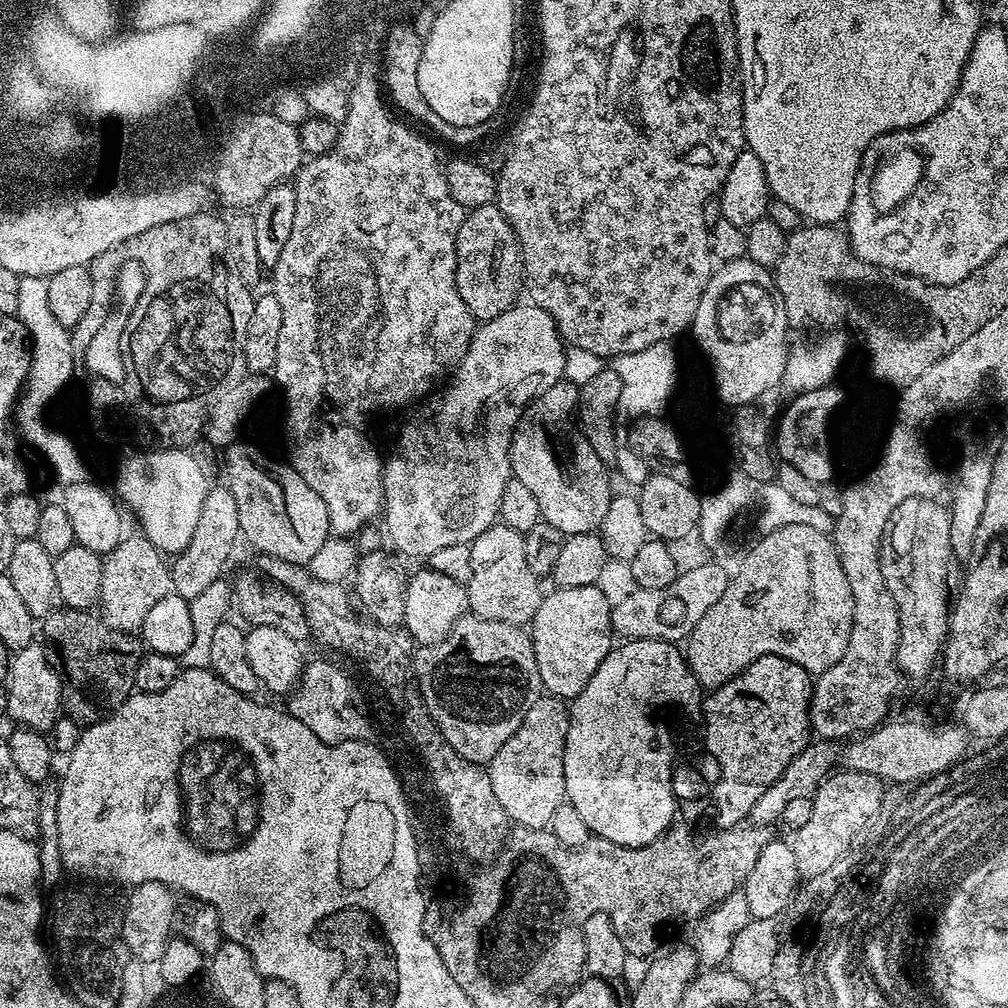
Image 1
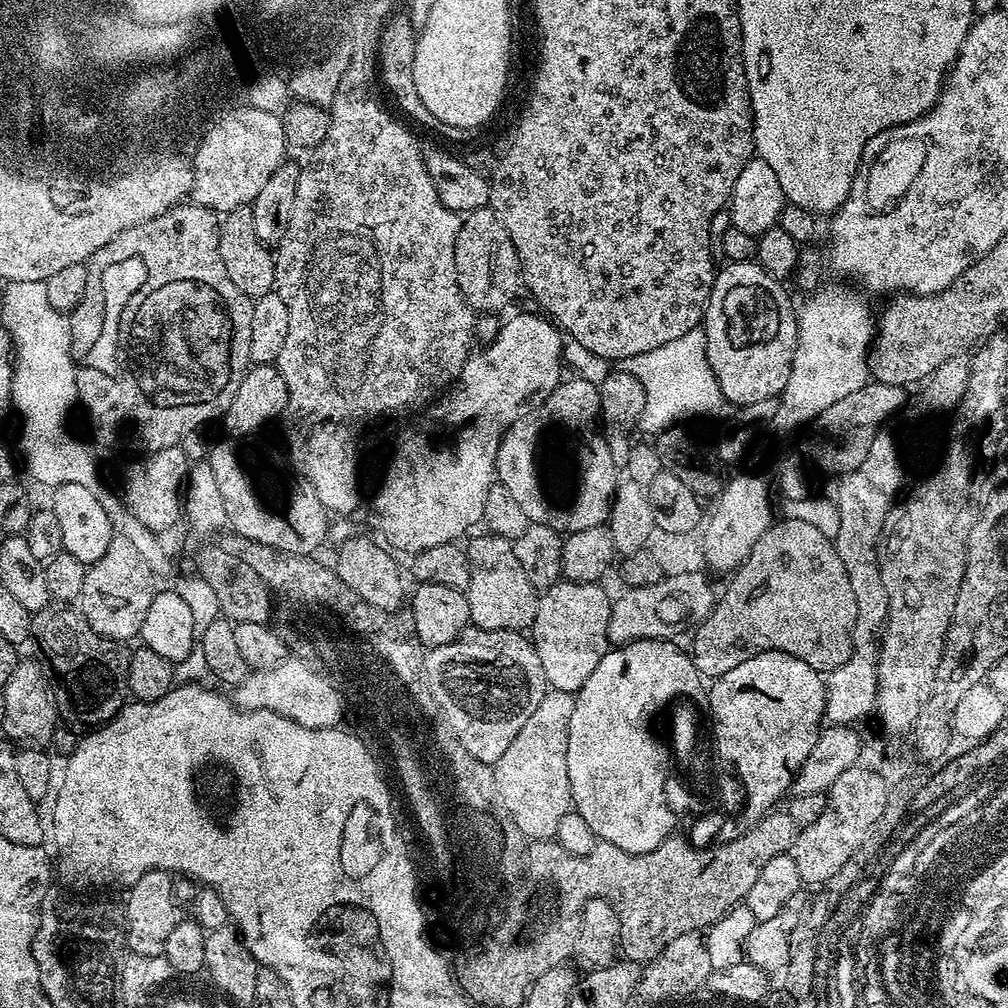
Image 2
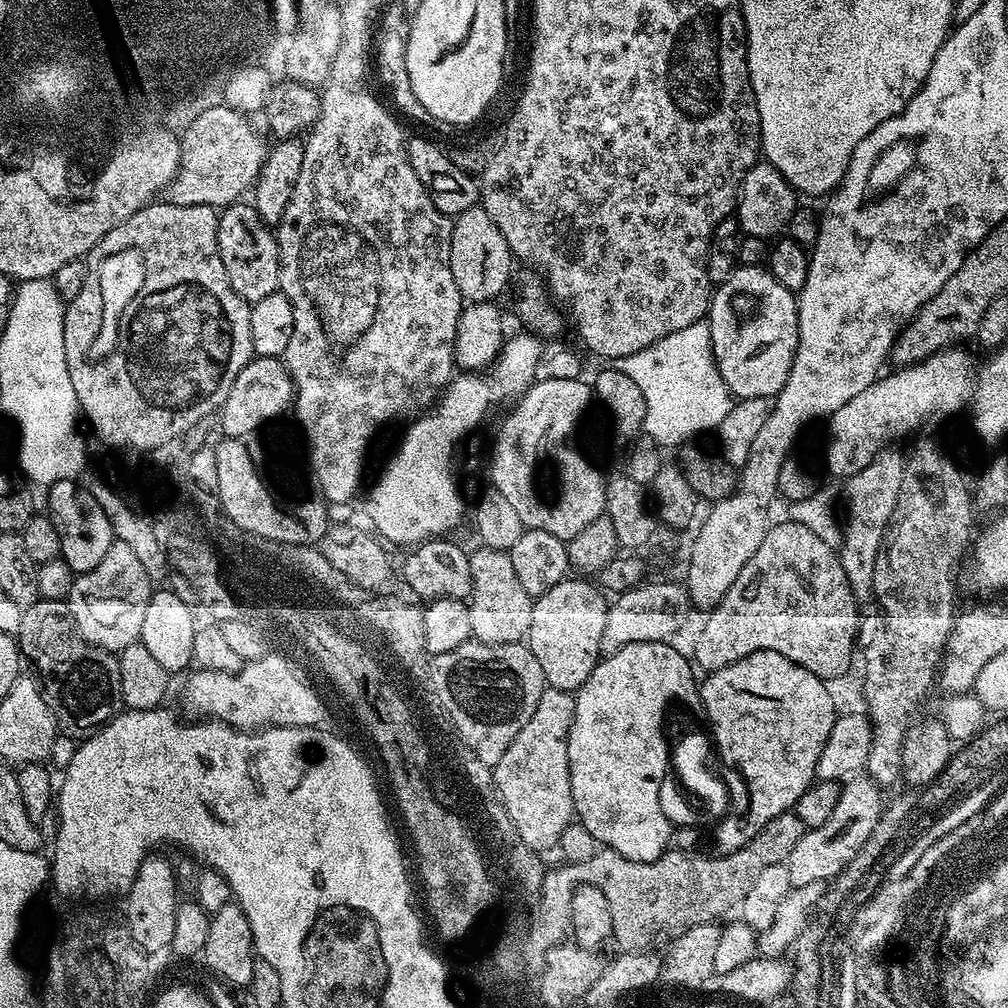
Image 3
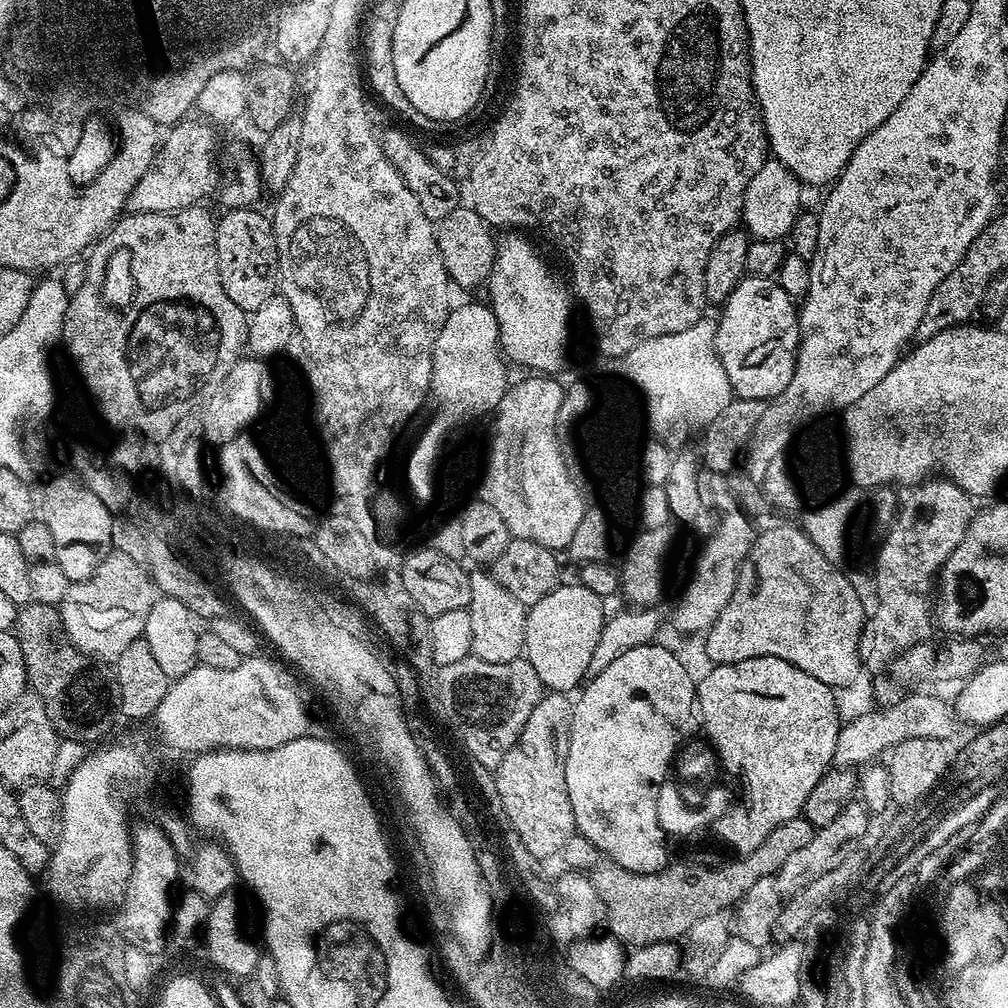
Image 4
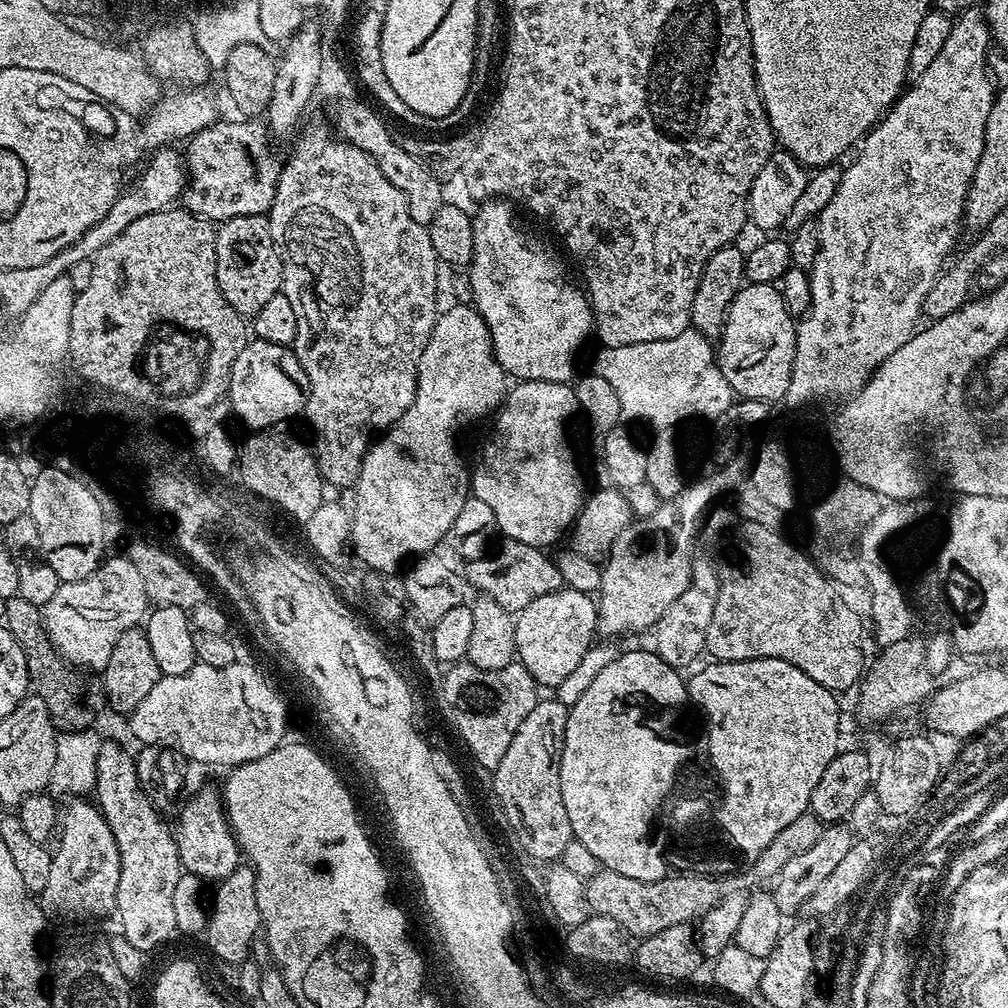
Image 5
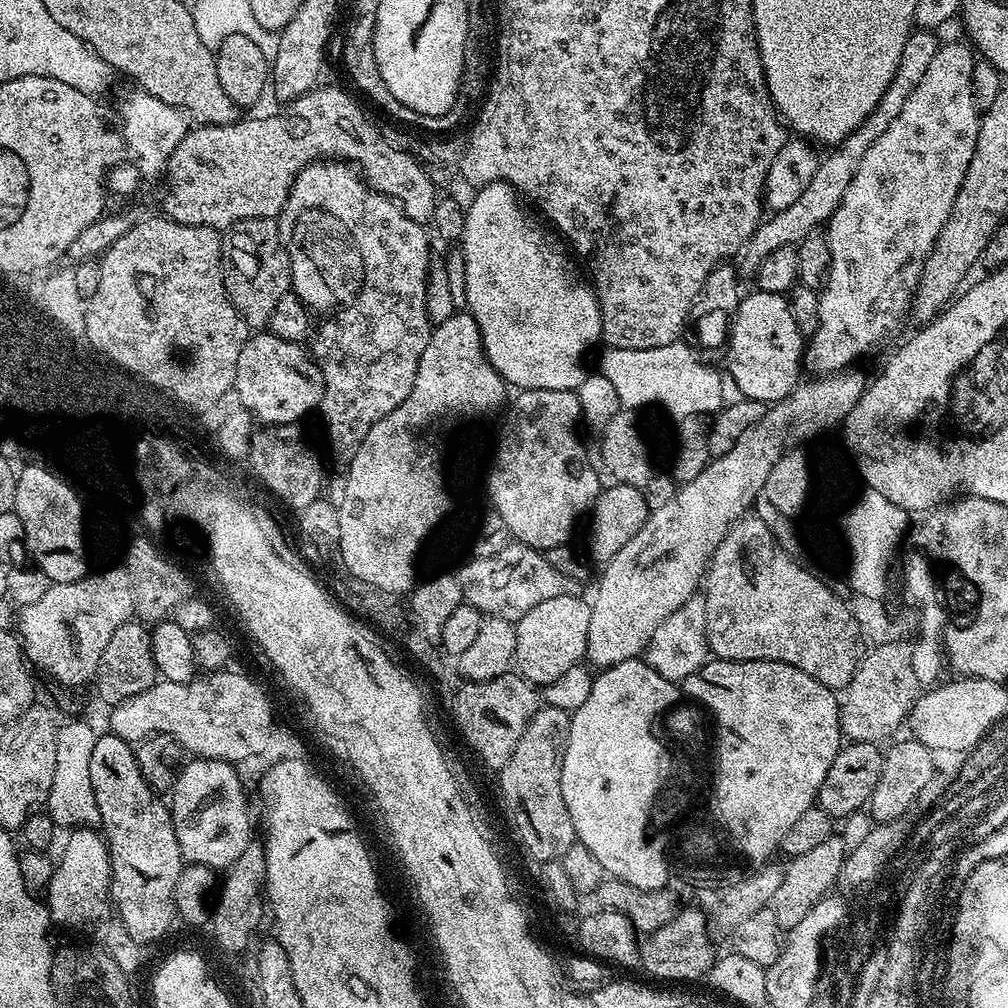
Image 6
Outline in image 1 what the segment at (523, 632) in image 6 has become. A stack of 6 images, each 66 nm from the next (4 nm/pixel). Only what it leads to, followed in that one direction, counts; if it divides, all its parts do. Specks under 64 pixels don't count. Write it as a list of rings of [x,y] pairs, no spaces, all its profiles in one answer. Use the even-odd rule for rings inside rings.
[[[595,584],[556,588],[541,599],[538,614],[534,614],[530,625],[530,635],[540,682],[547,695],[571,702],[586,690],[586,682],[590,682],[594,670],[602,666],[614,647],[611,614],[612,606]]]

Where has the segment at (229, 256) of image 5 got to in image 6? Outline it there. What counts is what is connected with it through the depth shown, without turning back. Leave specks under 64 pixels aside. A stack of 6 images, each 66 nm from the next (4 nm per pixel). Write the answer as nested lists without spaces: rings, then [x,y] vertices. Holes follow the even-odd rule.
[[[259,216],[232,225],[222,236],[220,269],[228,301],[248,323],[249,329],[263,329],[270,314],[274,314],[274,306],[278,306],[278,298],[282,298],[292,286],[290,258],[280,237],[279,223]]]

